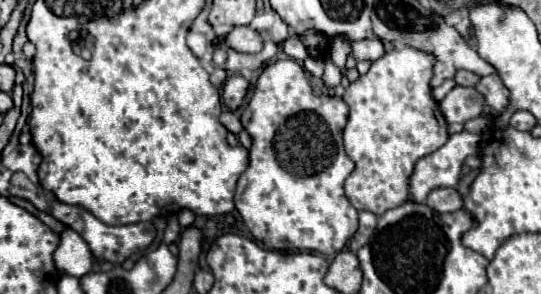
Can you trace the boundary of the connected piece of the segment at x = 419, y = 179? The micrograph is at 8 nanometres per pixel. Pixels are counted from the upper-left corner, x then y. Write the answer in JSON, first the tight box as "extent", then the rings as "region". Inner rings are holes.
{"extent":[410,130,482,202],"region":[[[464,130],[460,134],[452,134],[440,150],[420,158],[410,178],[412,200],[424,202],[432,188],[456,186],[466,158],[470,154],[478,154],[480,140],[482,138],[478,134]]]}

